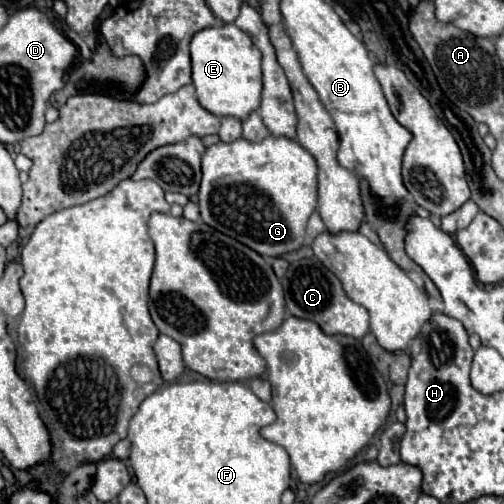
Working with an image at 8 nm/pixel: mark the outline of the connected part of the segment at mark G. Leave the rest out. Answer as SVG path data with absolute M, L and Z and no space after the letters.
M268 136L258 144L244 138L230 144L218 142L206 148L202 156L202 182L198 192L200 216L208 226L238 240L240 244L246 244L248 248L254 248L254 252L260 256L278 258L304 246L306 224L318 202L316 184L316 160L296 140Z

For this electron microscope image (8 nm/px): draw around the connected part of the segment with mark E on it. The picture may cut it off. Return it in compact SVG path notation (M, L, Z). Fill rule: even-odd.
M236 24L200 30L190 42L190 54L192 80L202 108L218 118L234 116L238 120L246 120L250 112L258 110L262 96L262 54L258 48L254 48L246 32L242 32Z

